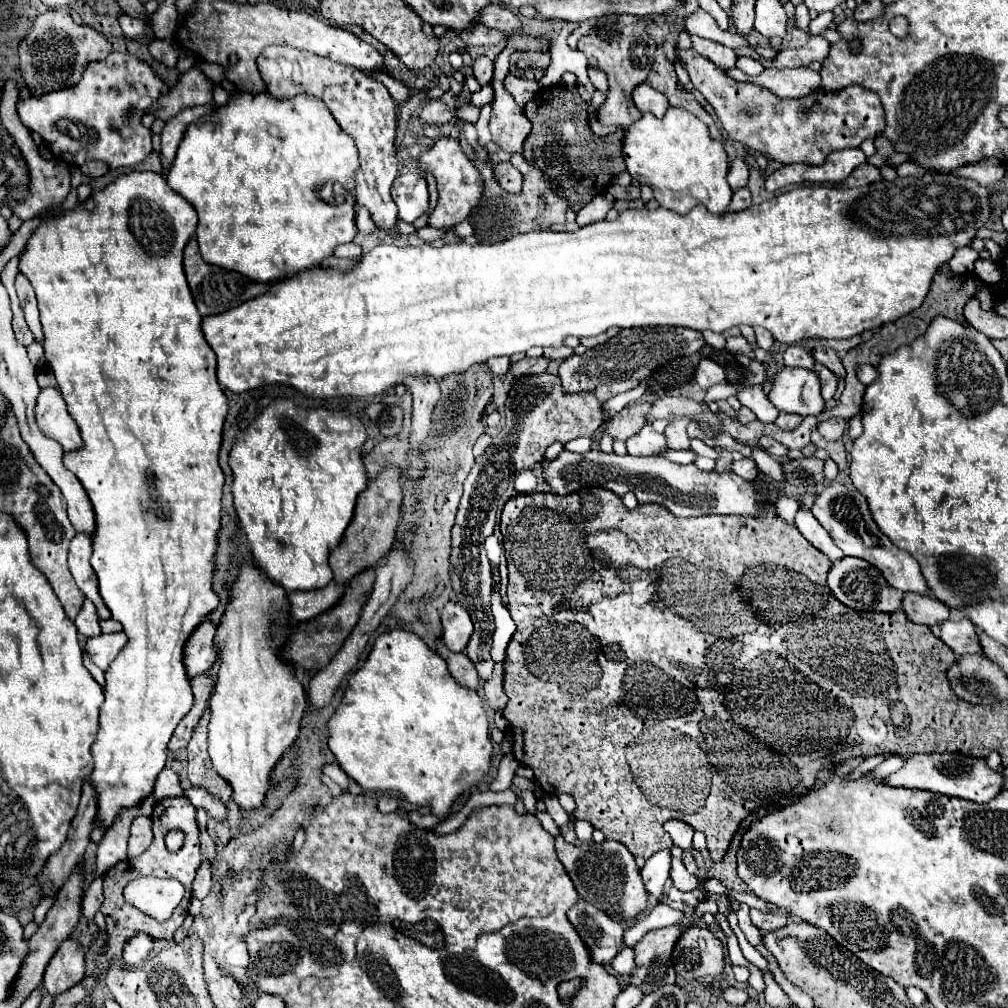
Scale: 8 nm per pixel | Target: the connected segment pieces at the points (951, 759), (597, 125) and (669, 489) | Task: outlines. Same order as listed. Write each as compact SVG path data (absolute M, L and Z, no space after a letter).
M938 753L938 755L912 755L906 759L904 767L884 779L884 785L904 787L904 789L920 789L942 793L950 797L968 799L974 803L988 803L1000 793L1002 775L1000 771L992 771L986 767L984 759L966 757L958 753Z
M592 115L592 117L590 117L590 127L592 127L594 135L598 135L598 137L602 137L602 135L610 135L610 133L614 133L614 131L616 131L616 127L614 127L614 125L610 125L610 127L602 125L602 123L598 121L598 117L596 117L596 115Z
M590 449L588 453L562 451L554 461L544 463L544 479L560 495L570 495L576 489L606 487L624 497L626 491L634 491L638 503L660 503L668 507L676 517L700 517L700 515L758 515L758 507L764 501L764 493L756 489L752 481L744 481L732 471L700 471L694 463L680 465L662 457L632 457L604 453Z

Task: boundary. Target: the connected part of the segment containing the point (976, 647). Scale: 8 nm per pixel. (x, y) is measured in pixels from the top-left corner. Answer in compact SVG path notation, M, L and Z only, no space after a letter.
M958 619L958 621L944 621L940 625L940 635L938 635L952 651L956 657L970 655L970 653L980 653L980 643L976 635L976 627L968 619Z

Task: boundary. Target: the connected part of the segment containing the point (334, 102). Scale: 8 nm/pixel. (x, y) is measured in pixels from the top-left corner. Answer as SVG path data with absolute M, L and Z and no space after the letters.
M268 47L258 57L258 69L266 81L268 93L274 99L292 99L292 95L312 95L330 109L336 123L346 131L360 153L360 169L356 173L356 199L360 205L366 205L372 213L374 223L396 235L396 203L392 201L390 187L398 173L394 137L396 137L396 103L390 97L384 83L376 81L368 73L360 73L350 65L340 65L318 57L308 51L290 49L290 47Z

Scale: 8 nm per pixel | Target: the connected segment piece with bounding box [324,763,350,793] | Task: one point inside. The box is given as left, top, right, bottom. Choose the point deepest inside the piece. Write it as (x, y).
(333, 771)

